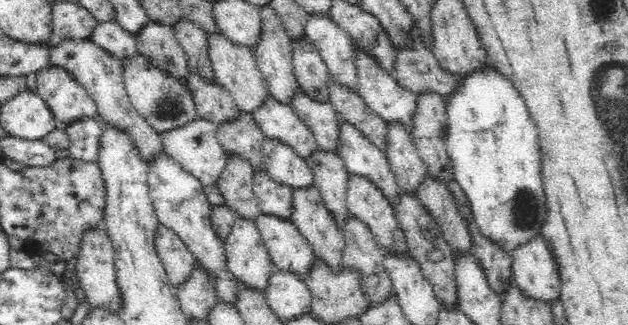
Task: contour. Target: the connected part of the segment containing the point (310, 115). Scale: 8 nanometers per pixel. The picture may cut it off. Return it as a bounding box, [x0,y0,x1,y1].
[290,85,339,154]

